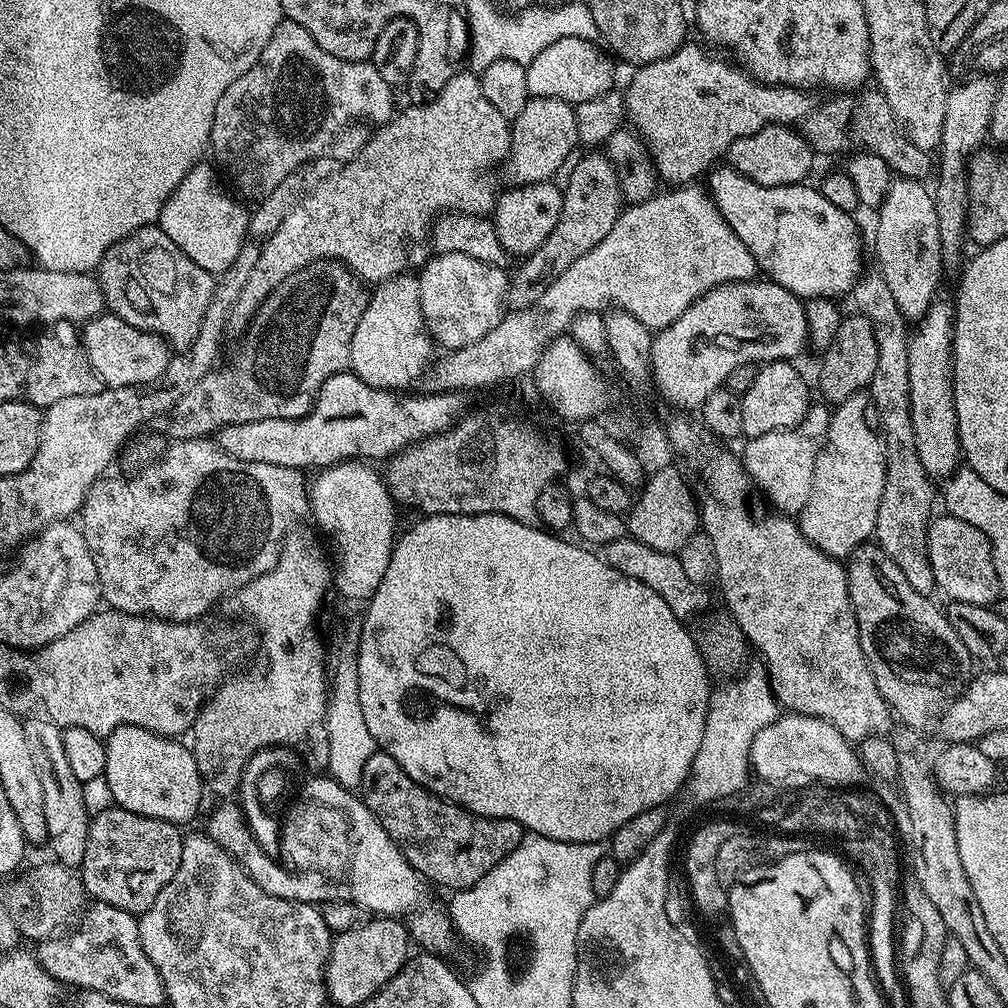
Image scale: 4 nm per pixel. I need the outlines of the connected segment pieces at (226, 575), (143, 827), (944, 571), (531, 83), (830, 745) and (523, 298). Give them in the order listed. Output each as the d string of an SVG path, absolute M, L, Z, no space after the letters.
M205 438L202 440L177 440L169 443L168 448L164 452L164 456L160 460L156 460L152 464L145 466L140 473L133 475L131 478L125 478L123 475L112 476L113 474L105 475L103 478L93 482L90 486L89 492L85 496L85 502L83 508L78 513L78 524L82 529L85 536L86 544L94 558L94 564L98 570L98 578L100 579L101 597L103 603L107 605L109 609L116 609L120 612L125 612L127 615L156 617L159 620L171 620L173 622L189 622L192 620L199 620L207 617L208 611L223 598L224 595L235 593L237 588L240 588L244 584L250 583L254 578L258 578L262 574L266 574L270 569L275 566L280 557L280 551L284 545L284 537L289 531L290 525L293 523L292 511L296 508L296 500L305 499L306 496L306 480L304 484L305 473L299 468L287 468L286 466L270 466L270 462L242 462L238 458L234 458L230 454L226 454L220 448L219 443L215 439Z
M113 806L97 811L91 817L89 836L82 840L84 846L84 861L78 864L78 880L86 891L92 895L92 900L100 902L104 896L104 860L178 860L182 862L182 846L184 836L181 829L170 821L146 817L140 813Z
M947 514L937 515L928 526L928 557L934 570L936 587L948 595L949 601L957 600L974 606L987 608L1001 599L1000 583L992 557L992 544L970 522Z
M562 38L551 43L526 66L529 95L550 97L575 106L611 91L615 87L611 55L598 47L595 41L582 38Z
M781 714L775 722L758 730L754 746L750 750L751 771L761 781L783 786L795 776L805 776L820 784L852 786L862 772L862 761L857 749L830 722L813 716Z
M592 150L589 156L584 156L576 165L571 165L572 173L568 176L568 185L563 185L564 201L562 202L562 214L558 218L558 226L550 230L546 242L538 246L526 257L519 261L520 269L516 276L510 280L510 300L516 308L528 308L542 293L554 283L554 278L570 266L582 254L594 250L606 234L610 234L610 226L620 217L622 211L622 197L618 186L618 174L616 167L608 161L607 155L600 150Z

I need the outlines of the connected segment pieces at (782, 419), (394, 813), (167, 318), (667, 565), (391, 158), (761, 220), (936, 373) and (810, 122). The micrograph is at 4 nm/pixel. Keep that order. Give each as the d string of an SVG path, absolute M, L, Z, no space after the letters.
M772 360L757 367L754 383L740 397L742 402L742 430L744 436L751 438L797 428L808 413L808 384L795 363L787 360Z
M379 750L366 759L358 792L364 805L379 818L390 839L400 847L408 865L425 881L433 880L451 890L473 888L506 854L513 852L526 835L526 829L517 820L477 816L467 808L434 795L414 782L390 754Z
M159 226L140 228L123 236L117 244L111 244L104 252L98 265L100 289L104 292L104 303L107 311L113 316L130 322L130 326L140 328L144 332L155 332L157 337L169 340L176 350L189 348L198 334L206 310L212 305L217 281L213 273L202 270Z
M625 535L614 542L603 545L602 556L613 572L626 574L630 580L642 582L644 588L649 588L665 604L676 619L685 622L709 611L708 591L705 586L692 582L682 567L679 555L671 552L659 552L654 546L646 546L646 542L638 542L634 537Z
M462 70L427 102L411 106L413 108L405 112L397 111L388 123L379 125L361 152L336 170L329 180L322 181L317 188L315 185L290 214L286 214L286 222L263 241L250 279L230 310L226 329L229 337L247 333L264 299L287 276L310 266L315 260L339 260L361 281L383 282L409 269L419 269L429 259L432 225L441 213L469 212L471 216L488 216L495 209L498 199L496 167L499 164L501 167L508 159L512 130L510 121L498 114L498 110L490 106L486 94L482 94L479 75Z
M716 166L711 169L710 175L707 177L707 191L710 193L713 202L718 206L718 210L722 214L722 218L732 227L734 234L738 234L738 238L742 238L742 242L746 242L746 250L750 250L750 254L756 259L756 267L767 279L772 280L778 286L782 286L786 290L790 290L794 295L801 298L811 298L814 296L827 296L829 298L847 297L856 281L860 279L864 266L862 260L864 258L864 248L860 245L860 232L856 229L856 216L851 212L843 212L838 210L838 206L833 206L831 202L826 202L824 195L820 193L819 187L808 185L808 182L798 184L787 184L786 186L762 186L758 182L754 182L750 178L741 176L735 168L731 166Z
M937 298L928 308L924 319L911 329L908 337L908 365L910 366L908 409L912 423L912 437L916 453L926 474L933 478L951 477L962 460L952 389L953 327L953 301Z
M860 90L855 94L840 94L835 98L837 100L830 100L826 104L820 105L820 103L813 107L811 112L806 114L806 118L801 120L798 125L798 131L803 136L812 148L813 153L819 154L820 152L824 156L832 156L835 152L848 152L853 150L867 149L869 152L878 154L878 158L882 158L887 164L892 167L893 173L897 177L907 178L910 180L918 180L921 182L927 181L927 176L930 177L934 172L934 160L932 160L925 149L914 146L914 142L909 140L907 135L903 131L898 130L898 121L893 116L890 106L886 102L886 98L878 90Z

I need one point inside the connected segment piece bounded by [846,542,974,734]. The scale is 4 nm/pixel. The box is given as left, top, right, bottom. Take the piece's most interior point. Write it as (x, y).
(920, 666)

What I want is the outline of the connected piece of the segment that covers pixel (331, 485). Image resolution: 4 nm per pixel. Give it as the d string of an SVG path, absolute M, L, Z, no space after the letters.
M343 460L341 464L332 464L328 468L321 468L315 473L316 481L311 481L310 484L310 500L312 496L312 516L316 519L315 527L321 533L325 532L326 535L332 539L332 544L337 548L340 553L337 554L336 560L334 556L334 588L335 591L340 591L342 595L348 600L364 600L364 602L371 601L372 596L380 589L382 578L388 572L390 566L390 558L394 554L394 545L398 539L398 532L396 533L396 508L398 509L397 501L393 500L391 492L388 491L388 485L385 477L380 476L375 472L373 465L368 462L361 462L359 460Z

